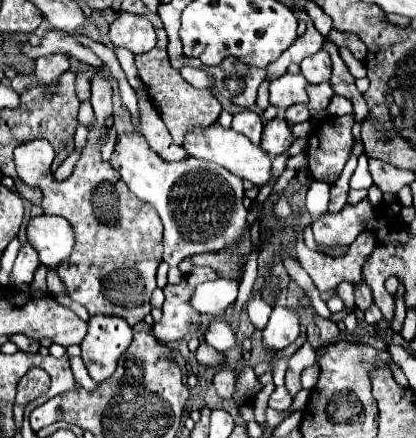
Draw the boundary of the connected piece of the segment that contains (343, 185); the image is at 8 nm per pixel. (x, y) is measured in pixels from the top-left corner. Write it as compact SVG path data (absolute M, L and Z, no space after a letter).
M355 141L355 147L353 147L353 155L346 163L339 179L330 187L330 203L328 211L330 213L339 212L345 205L349 192L349 180L354 170L357 167L359 155L363 153L363 145Z

